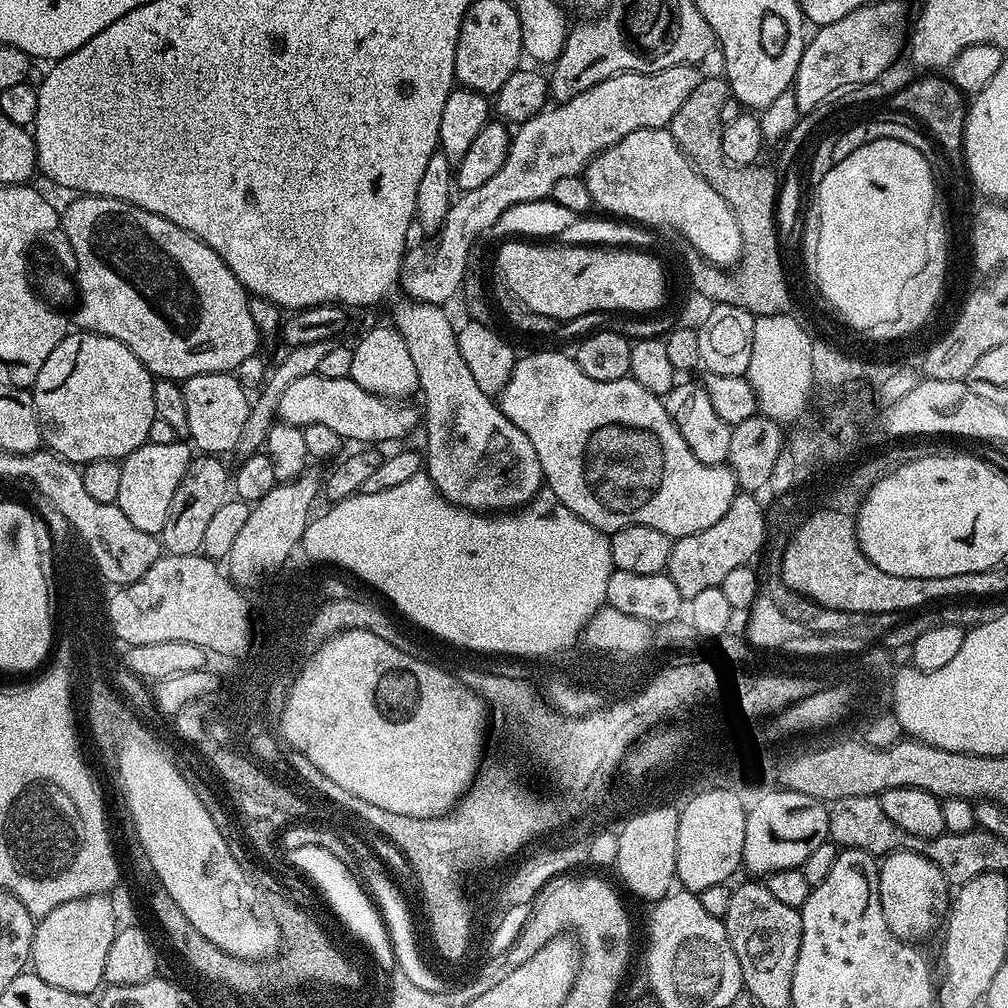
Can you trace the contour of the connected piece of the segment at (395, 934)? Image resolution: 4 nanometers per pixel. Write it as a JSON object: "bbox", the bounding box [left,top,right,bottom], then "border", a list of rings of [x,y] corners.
{"bbox":[351,833,448,993],"border":[[[351,833],[354,840],[354,849],[351,850],[353,861],[353,875],[364,885],[365,891],[375,902],[380,911],[384,924],[391,936],[392,949],[395,950],[397,971],[420,990],[426,992],[442,993],[447,991],[448,984],[424,964],[416,946],[416,940],[412,934],[412,914],[406,902],[405,896],[390,878],[391,873],[387,870],[383,859],[377,857],[373,847],[366,844],[366,840],[359,833]]]}

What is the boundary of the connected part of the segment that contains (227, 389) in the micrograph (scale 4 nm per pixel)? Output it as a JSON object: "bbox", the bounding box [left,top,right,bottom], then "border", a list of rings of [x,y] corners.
{"bbox":[183,372,250,453],"border":[[[211,372],[191,376],[189,380],[183,381],[188,436],[201,453],[231,453],[242,435],[250,407],[250,396],[244,393],[243,386],[236,378],[227,372]]]}

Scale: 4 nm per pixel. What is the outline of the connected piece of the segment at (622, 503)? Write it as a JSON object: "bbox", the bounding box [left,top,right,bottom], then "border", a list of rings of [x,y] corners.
{"bbox":[498,352,738,538],"border":[[[532,352],[529,356],[521,355],[517,359],[506,386],[500,392],[498,403],[502,414],[506,414],[506,418],[510,422],[514,422],[514,426],[518,426],[518,430],[522,430],[522,434],[526,434],[534,445],[534,454],[538,454],[538,462],[540,469],[544,472],[544,484],[547,491],[553,492],[556,500],[562,502],[562,506],[574,510],[574,514],[578,514],[578,518],[590,522],[590,526],[594,526],[602,533],[611,534],[626,526],[654,526],[654,530],[662,530],[662,534],[673,538],[694,535],[714,526],[714,522],[718,522],[718,518],[722,518],[722,514],[726,514],[726,510],[730,510],[730,502],[734,502],[738,485],[736,475],[732,473],[731,467],[724,464],[700,462],[694,456],[694,450],[690,450],[690,446],[686,446],[686,438],[682,438],[682,434],[678,434],[678,426],[674,426],[670,414],[666,414],[663,399],[648,388],[643,388],[634,379],[625,378],[602,382],[590,378],[590,374],[583,372],[569,353],[567,356],[564,352]]]}

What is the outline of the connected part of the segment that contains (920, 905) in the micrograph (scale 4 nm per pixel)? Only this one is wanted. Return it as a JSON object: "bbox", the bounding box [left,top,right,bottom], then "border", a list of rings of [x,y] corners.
{"bbox":[879,848,952,944],"border":[[[900,848],[883,857],[879,869],[879,898],[891,932],[900,940],[914,944],[937,931],[952,897],[948,880],[938,866],[912,849]]]}

